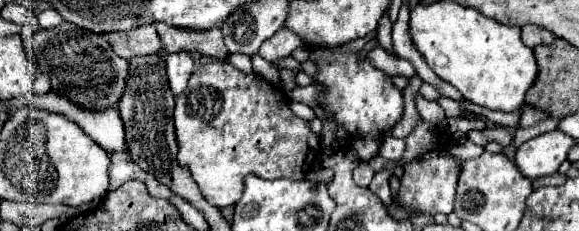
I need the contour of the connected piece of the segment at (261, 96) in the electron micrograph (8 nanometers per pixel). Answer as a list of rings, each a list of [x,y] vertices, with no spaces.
[[[226,60],[208,62],[190,76],[186,90],[176,98],[174,126],[180,144],[178,162],[190,168],[192,178],[200,186],[202,196],[216,208],[234,206],[238,198],[242,198],[244,178],[248,174],[256,174],[260,178],[270,178],[270,180],[306,178],[306,172],[310,172],[320,152],[320,138],[312,132],[310,122],[292,114],[288,106],[288,98],[280,88],[268,84],[262,76],[254,72],[246,74],[234,68]]]

